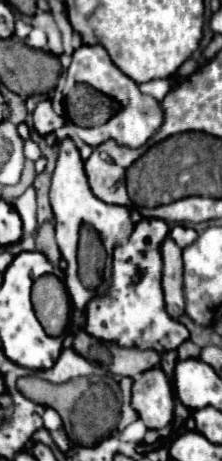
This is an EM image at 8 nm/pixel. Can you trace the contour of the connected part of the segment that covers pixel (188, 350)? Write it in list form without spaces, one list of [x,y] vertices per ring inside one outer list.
[[[187,340],[181,344],[176,351],[179,360],[186,360],[189,358],[199,358],[201,349],[192,341]]]

